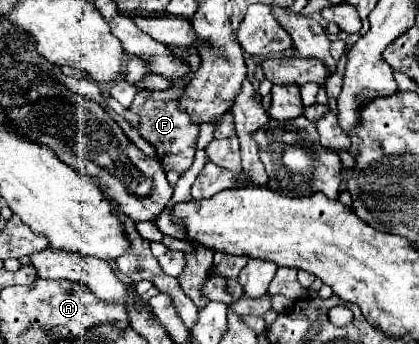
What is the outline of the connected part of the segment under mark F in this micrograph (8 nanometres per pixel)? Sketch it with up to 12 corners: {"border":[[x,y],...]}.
{"border":[[186,81],[138,87],[130,125],[164,171],[194,163],[200,125],[178,109]]}

